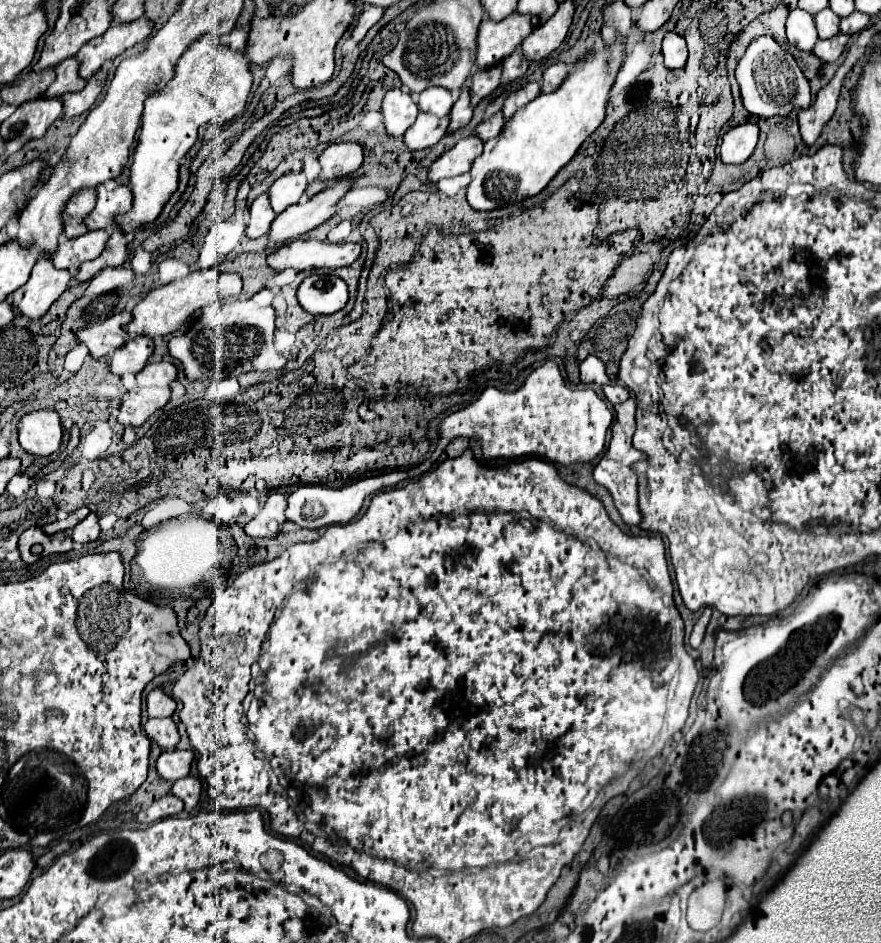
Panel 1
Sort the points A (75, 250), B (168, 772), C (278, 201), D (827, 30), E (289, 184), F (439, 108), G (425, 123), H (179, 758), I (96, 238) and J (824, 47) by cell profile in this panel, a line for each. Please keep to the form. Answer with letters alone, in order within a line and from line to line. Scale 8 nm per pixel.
A I
B H
C E
D
F
G
J

